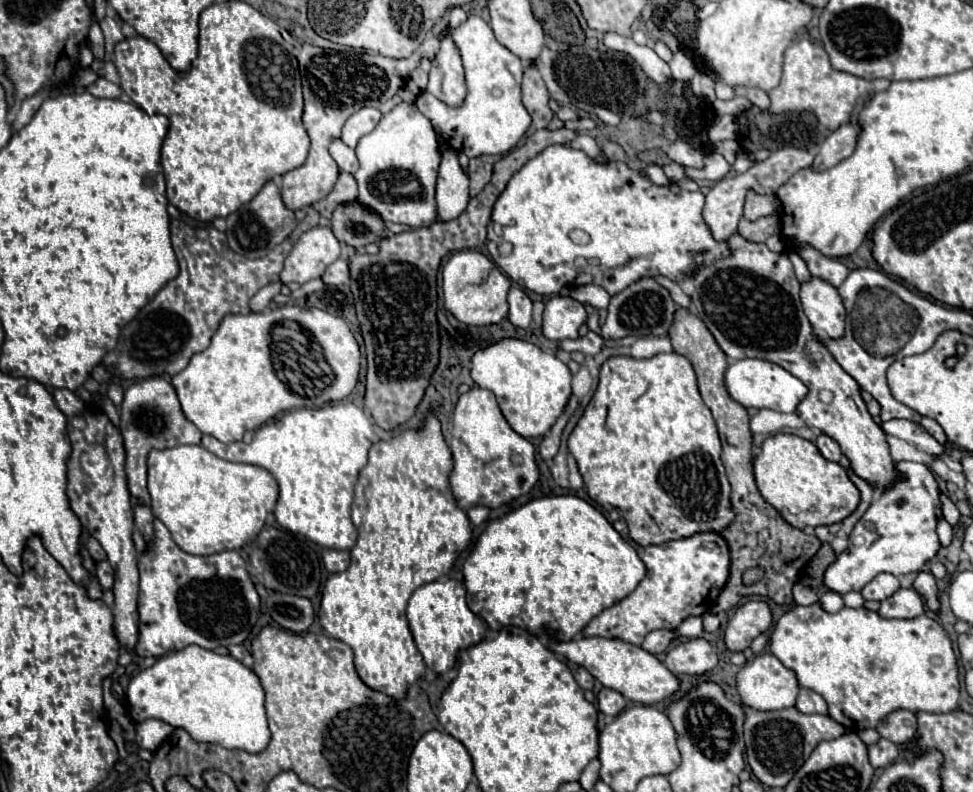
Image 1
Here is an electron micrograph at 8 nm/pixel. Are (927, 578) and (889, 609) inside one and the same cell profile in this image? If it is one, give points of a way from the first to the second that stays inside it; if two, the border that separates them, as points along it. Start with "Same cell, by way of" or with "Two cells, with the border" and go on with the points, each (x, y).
Two cells, with the border (910, 586), (913, 589), (915, 589), (915, 591), (917, 591), (919, 595), (923, 596), (923, 599), (926, 603), (926, 608), (928, 608), (928, 610)

